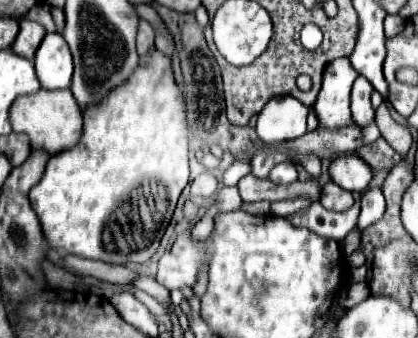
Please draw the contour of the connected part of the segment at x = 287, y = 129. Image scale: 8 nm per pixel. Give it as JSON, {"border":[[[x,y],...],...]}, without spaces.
{"border":[[[275,96],[257,118],[257,136],[263,142],[283,142],[299,138],[307,132],[309,108],[293,96]]]}

